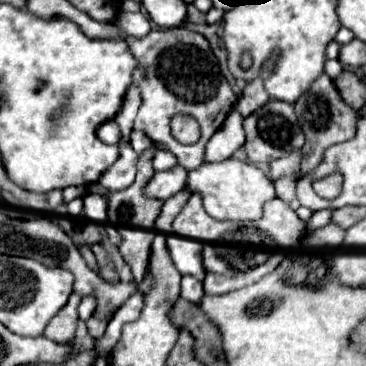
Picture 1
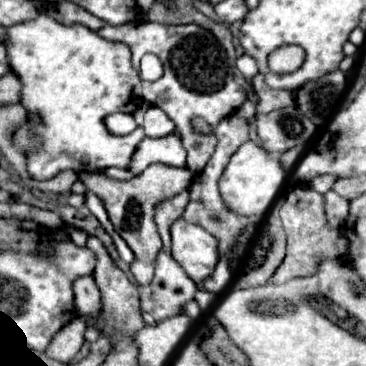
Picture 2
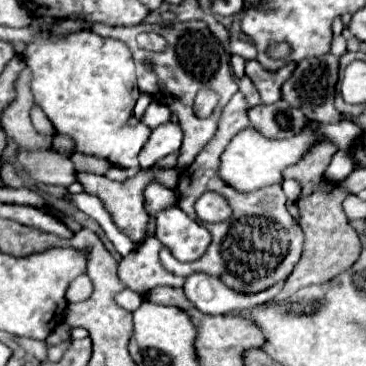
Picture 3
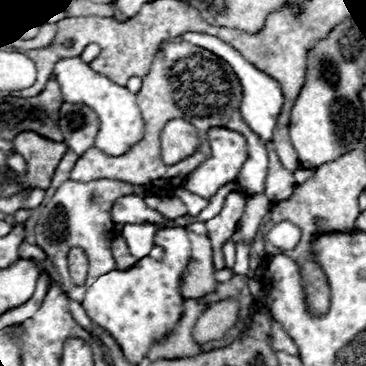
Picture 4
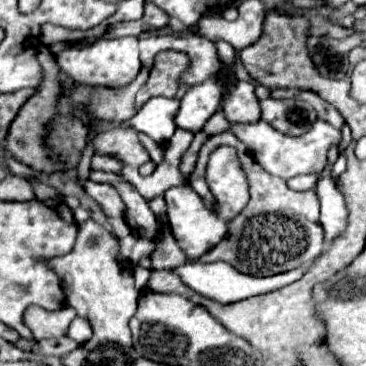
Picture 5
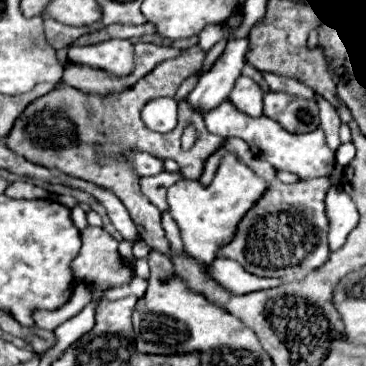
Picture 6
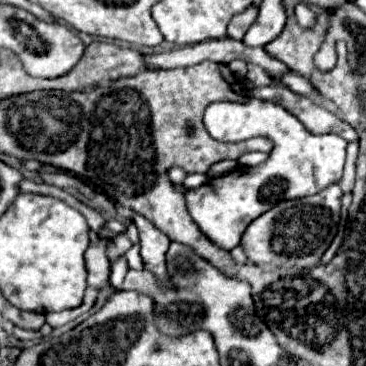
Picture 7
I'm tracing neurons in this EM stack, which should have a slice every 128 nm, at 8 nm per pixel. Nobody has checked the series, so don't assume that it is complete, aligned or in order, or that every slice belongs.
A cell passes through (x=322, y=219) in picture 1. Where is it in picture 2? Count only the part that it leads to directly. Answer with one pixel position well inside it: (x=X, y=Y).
(x=321, y=185)

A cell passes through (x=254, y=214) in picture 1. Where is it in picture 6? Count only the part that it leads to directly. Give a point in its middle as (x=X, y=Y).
(x=307, y=155)

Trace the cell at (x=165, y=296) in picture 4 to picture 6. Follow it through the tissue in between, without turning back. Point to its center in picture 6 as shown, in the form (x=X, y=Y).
(x=115, y=56)

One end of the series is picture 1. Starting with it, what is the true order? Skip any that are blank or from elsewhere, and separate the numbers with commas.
1, 2, 3, 4, 5, 6, 7

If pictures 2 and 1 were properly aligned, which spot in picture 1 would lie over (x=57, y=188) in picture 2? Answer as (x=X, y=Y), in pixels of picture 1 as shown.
(x=52, y=202)

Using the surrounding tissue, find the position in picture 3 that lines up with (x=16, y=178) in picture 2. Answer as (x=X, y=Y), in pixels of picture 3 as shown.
(x=12, y=175)

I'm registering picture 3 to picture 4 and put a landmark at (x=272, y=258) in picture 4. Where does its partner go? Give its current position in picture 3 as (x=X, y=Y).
(x=75, y=226)

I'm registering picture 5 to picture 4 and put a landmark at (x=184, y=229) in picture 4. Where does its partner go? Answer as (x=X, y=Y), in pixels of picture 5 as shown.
(x=142, y=162)

